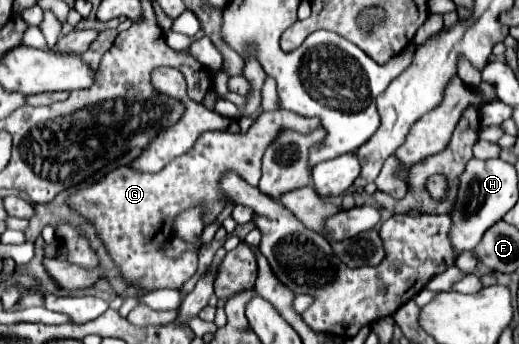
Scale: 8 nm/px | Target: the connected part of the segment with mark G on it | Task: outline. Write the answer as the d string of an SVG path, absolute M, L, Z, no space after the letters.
M286 109L264 111L250 127L248 133L232 135L228 131L204 131L194 147L184 155L170 161L158 173L140 173L130 167L118 167L96 183L90 183L82 189L76 189L66 205L76 209L84 219L88 219L96 227L96 235L104 243L110 259L118 265L124 281L130 287L138 289L138 297L160 289L180 289L184 281L188 281L198 267L198 253L184 251L180 257L172 259L164 255L164 247L174 237L174 217L190 207L202 209L202 221L212 223L218 213L224 209L220 179L226 171L234 171L250 185L258 185L260 181L260 163L264 155L264 147L272 143L278 131L290 127L300 133L308 133L320 125L318 119L306 119Z

